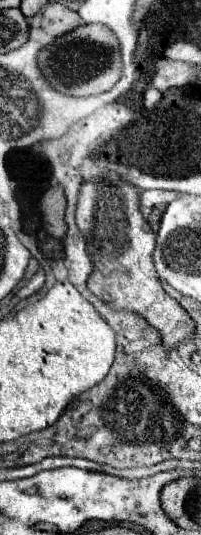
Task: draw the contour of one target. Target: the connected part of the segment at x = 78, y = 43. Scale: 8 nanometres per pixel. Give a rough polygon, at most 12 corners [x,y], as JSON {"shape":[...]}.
{"shape":[[83,24],[39,52],[53,88],[91,96],[121,78],[117,36]]}

